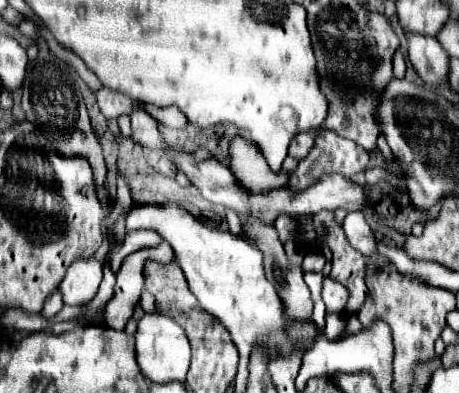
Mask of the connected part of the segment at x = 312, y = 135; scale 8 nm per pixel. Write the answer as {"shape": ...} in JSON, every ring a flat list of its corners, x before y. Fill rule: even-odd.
{"shape":[[306,132,306,134,294,136,294,140,290,142,290,148,288,148,288,156,292,156,294,160,304,160,310,154,310,150,314,148,316,136,318,136,318,132]]}

